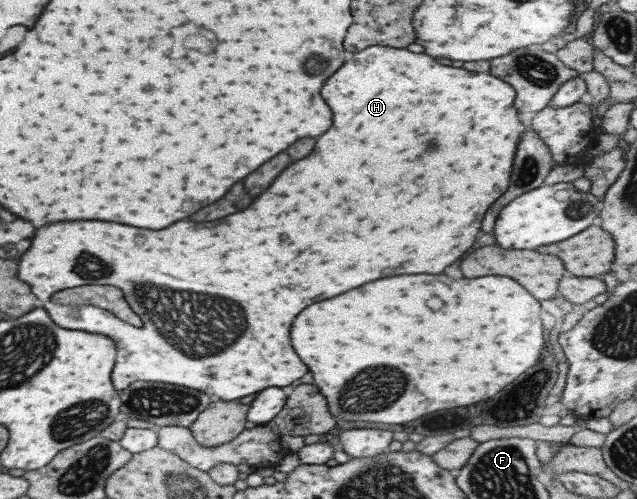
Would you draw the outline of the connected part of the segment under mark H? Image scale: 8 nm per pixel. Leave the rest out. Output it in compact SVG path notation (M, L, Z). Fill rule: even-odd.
M374 45L359 50L350 60L346 60L324 82L320 94L322 94L322 100L328 104L328 108L334 114L334 118L332 118L334 128L332 130L328 128L324 134L320 134L316 138L316 144L312 148L314 152L310 152L306 158L302 158L302 160L290 164L288 168L284 168L274 178L274 182L266 188L266 192L262 192L252 202L252 208L248 206L248 208L244 208L236 214L230 214L226 218L212 220L212 222L202 222L202 234L200 234L200 224L192 222L188 226L188 232L186 232L186 238L184 238L184 222L182 220L170 224L170 228L162 228L162 230L154 230L154 232L152 230L140 230L140 228L134 228L134 226L120 226L116 222L96 222L96 220L94 222L92 220L86 220L86 222L56 222L56 224L42 226L40 230L36 230L30 248L26 250L26 256L20 258L20 262L17 260L17 279L30 286L32 294L36 296L40 306L48 312L48 316L54 324L58 324L66 330L98 332L98 334L104 334L108 338L116 338L114 340L116 364L114 364L114 370L112 370L114 388L122 390L134 380L148 380L148 382L186 386L186 388L194 388L194 390L214 399L232 401L238 400L242 396L260 393L260 390L264 390L268 386L292 384L294 380L298 380L300 376L304 376L308 372L306 366L294 354L294 350L290 346L290 338L286 338L288 336L288 326L292 324L294 316L302 308L306 308L314 302L332 298L336 294L342 294L350 288L362 286L364 282L384 278L384 276L394 276L394 274L440 274L440 270L444 270L454 260L458 260L464 254L464 250L476 240L476 232L478 232L478 226L480 226L480 220L482 220L486 208L508 186L514 150L516 150L518 138L524 132L524 126L518 120L518 112L512 106L514 90L506 82L502 82L502 80L498 80L490 74L466 72L462 68L442 66L426 54L412 54L408 50ZM90 282L118 288L122 292L126 304L130 306L130 310L134 314L138 314L138 318L142 320L144 326L142 328L124 326L106 309L100 310L98 308L96 310L94 308L94 310L90 310L90 306L76 306L76 308L66 305L58 306L58 304L50 304L50 300L48 300L52 296L52 292L82 286L82 284L90 284ZM178 292L206 294L206 296L212 296L212 300L184 300L184 294L178 294Z

